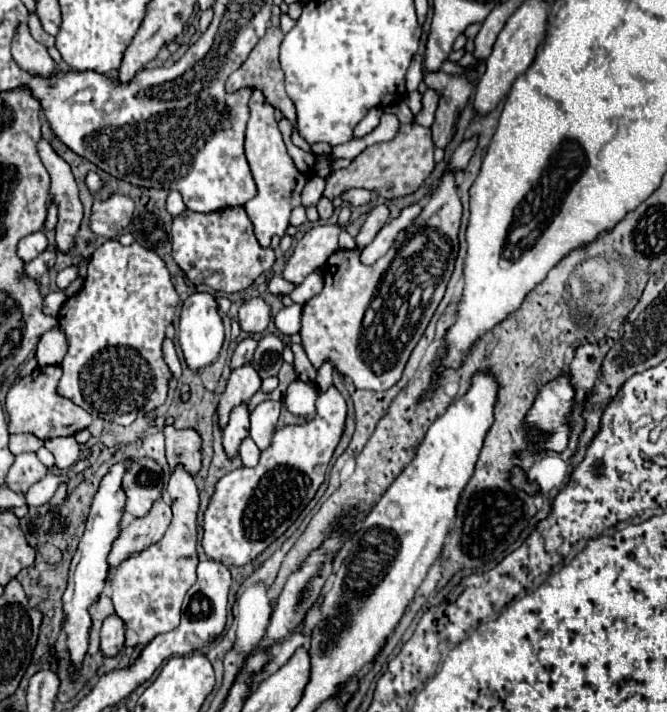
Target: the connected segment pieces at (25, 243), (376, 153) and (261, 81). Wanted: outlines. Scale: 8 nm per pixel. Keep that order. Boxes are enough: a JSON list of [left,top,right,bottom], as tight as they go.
[[19,232,47,262],[323,122,435,200],[225,26,295,122]]

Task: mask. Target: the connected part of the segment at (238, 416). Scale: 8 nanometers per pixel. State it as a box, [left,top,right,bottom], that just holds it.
[223,402,249,456]

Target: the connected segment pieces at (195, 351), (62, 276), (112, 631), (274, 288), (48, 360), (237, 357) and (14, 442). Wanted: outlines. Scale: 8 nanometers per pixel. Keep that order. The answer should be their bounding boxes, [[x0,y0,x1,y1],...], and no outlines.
[[179,292,223,372],[56,265,77,289],[101,614,125,656],[269,276,297,294],[37,328,67,366],[231,338,257,370],[9,434,43,455]]

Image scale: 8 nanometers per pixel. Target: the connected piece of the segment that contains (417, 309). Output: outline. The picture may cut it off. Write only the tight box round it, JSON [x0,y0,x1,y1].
[301,174,461,390]

